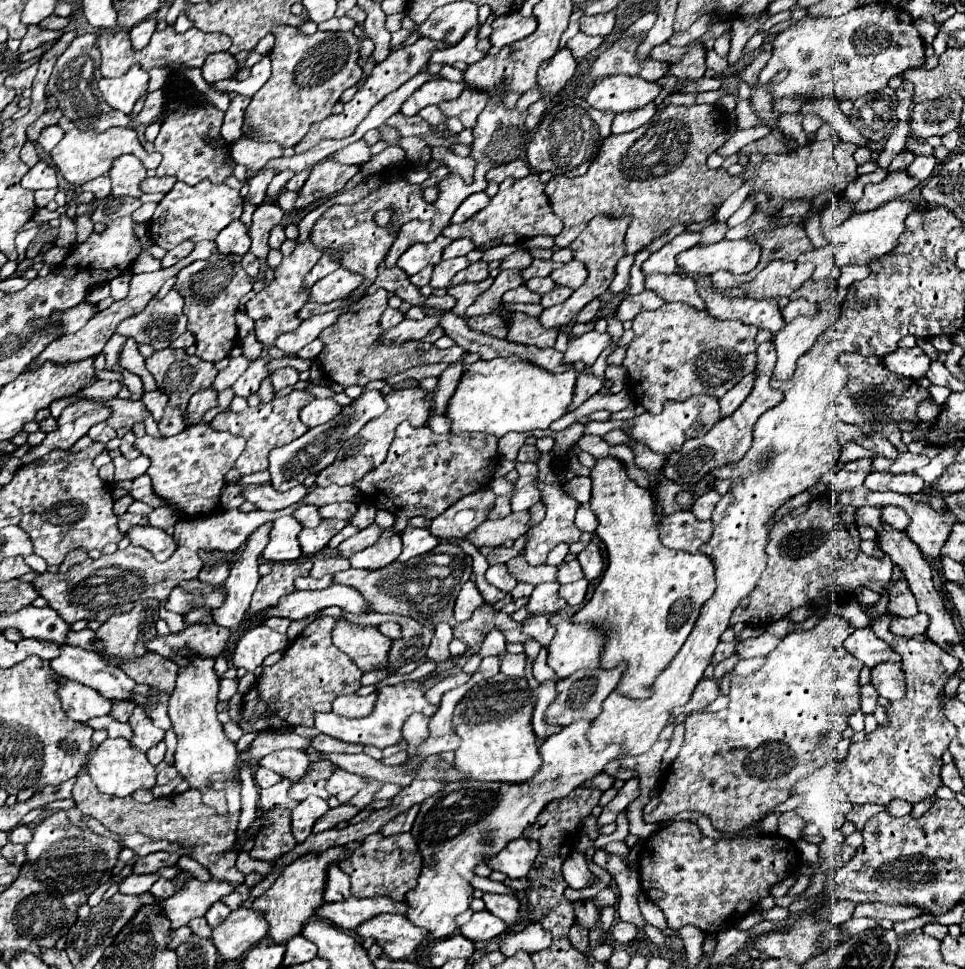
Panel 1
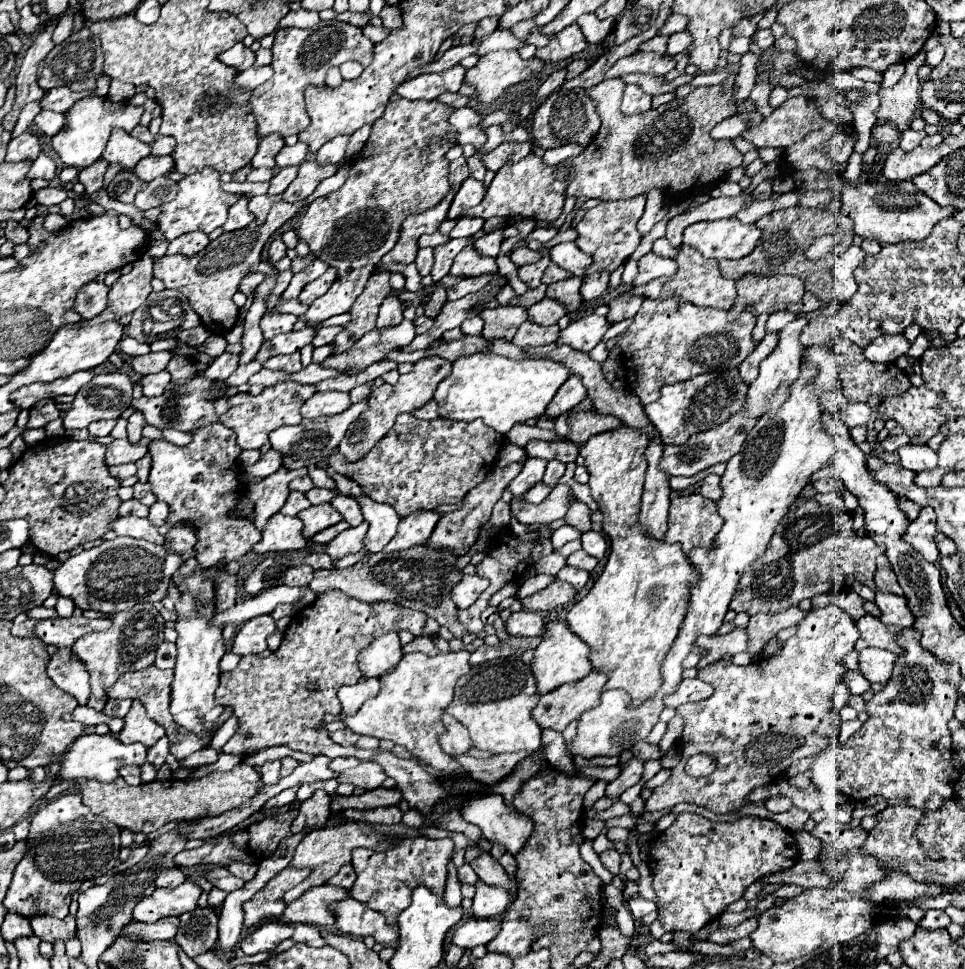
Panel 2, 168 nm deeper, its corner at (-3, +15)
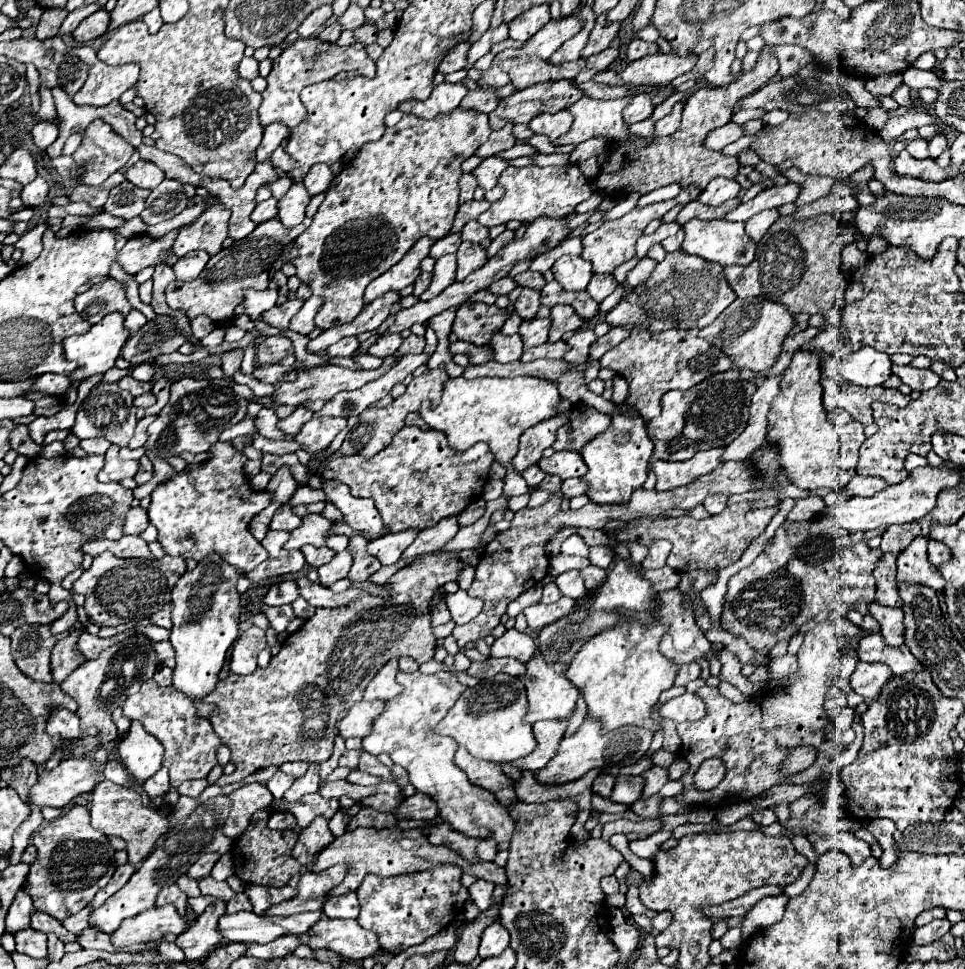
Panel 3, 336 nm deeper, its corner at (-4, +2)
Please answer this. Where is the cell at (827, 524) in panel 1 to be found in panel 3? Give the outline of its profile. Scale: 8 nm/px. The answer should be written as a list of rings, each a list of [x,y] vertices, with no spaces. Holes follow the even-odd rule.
[[[817,519],[785,521],[763,553],[729,579],[721,627],[745,637],[755,651],[769,653],[777,641],[793,637],[823,607],[839,615],[847,615],[849,609],[867,613],[867,605],[875,601],[873,569],[879,559],[881,549],[869,549],[863,541],[851,543],[845,529],[823,531]]]

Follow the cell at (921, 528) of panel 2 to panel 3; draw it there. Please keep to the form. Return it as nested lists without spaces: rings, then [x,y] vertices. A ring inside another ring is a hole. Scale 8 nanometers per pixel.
[[[915,537],[909,547],[899,551],[897,581],[929,585],[935,591],[941,591],[945,579],[941,577],[939,569],[927,559],[927,543],[929,543],[927,537]]]

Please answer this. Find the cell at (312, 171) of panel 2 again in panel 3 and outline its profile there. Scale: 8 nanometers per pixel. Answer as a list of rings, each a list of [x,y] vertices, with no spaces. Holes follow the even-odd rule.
[[[293,183],[285,197],[279,201],[277,217],[285,227],[297,227],[305,219],[305,207],[309,205],[311,195],[303,187],[303,183]]]

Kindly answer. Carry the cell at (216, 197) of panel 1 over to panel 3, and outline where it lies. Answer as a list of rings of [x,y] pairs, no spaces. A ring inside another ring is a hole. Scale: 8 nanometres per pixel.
[[[221,203],[209,207],[193,223],[179,229],[179,235],[173,243],[173,255],[183,257],[193,249],[205,249],[211,255],[219,253],[223,241],[227,239],[227,221],[229,209],[225,209]]]

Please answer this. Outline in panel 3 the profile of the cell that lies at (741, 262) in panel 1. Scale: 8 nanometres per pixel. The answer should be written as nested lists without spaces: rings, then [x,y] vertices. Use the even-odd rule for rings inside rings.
[[[691,219],[689,223],[683,225],[685,231],[685,241],[683,241],[683,251],[689,255],[703,257],[705,261],[719,263],[723,267],[729,265],[749,265],[755,257],[755,241],[745,233],[743,223],[729,223],[729,221],[701,221],[701,219]]]

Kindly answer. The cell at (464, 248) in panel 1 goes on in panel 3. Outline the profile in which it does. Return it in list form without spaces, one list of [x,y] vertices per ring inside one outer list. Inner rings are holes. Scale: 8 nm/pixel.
[[[469,221],[461,231],[461,239],[469,241],[469,243],[481,243],[487,235],[489,235],[489,229],[479,225],[477,221]]]

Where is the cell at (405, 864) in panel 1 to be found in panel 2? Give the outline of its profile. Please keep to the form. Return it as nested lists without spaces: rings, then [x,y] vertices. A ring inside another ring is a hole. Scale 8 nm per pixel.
[[[426,836],[404,838],[400,840],[400,844],[396,844],[396,848],[392,848],[392,852],[372,852],[368,848],[356,848],[356,852],[352,852],[352,866],[358,878],[350,896],[366,904],[368,908],[384,914],[388,924],[396,924],[398,914],[408,908],[414,888],[426,886],[432,894],[444,896],[452,852],[454,842],[450,838],[432,840]]]

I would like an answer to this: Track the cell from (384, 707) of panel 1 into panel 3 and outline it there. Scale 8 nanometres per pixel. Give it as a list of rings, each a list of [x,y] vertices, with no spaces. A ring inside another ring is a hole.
[[[399,671],[397,681],[403,685],[403,693],[385,703],[385,711],[377,717],[377,721],[373,721],[371,733],[363,737],[363,749],[371,755],[387,753],[395,765],[407,769],[411,785],[437,803],[439,815],[453,829],[475,839],[495,839],[497,843],[511,841],[517,827],[515,819],[493,797],[493,793],[471,785],[465,773],[453,763],[457,741],[451,737],[441,737],[433,731],[467,685],[459,683],[451,671],[439,671],[433,675]]]

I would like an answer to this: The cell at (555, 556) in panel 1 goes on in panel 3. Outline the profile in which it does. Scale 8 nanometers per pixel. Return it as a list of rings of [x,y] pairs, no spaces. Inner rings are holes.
[[[571,535],[569,539],[565,539],[561,551],[567,553],[567,555],[579,555],[579,557],[587,557],[589,555],[589,547],[583,543],[583,539],[579,535]]]

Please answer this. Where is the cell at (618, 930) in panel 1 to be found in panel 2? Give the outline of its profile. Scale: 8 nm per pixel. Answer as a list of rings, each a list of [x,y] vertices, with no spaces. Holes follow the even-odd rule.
[[[632,898],[630,902],[628,902],[628,908],[630,908],[630,912],[632,912],[632,916],[636,918],[636,920],[640,920],[642,916],[646,916],[646,914],[650,914],[652,910],[656,910],[656,904],[652,902],[652,900],[644,900],[644,898]]]

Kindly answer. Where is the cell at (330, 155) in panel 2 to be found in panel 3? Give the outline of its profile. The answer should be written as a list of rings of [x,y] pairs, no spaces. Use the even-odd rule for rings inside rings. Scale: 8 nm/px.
[[[313,165],[313,169],[309,169],[309,173],[305,175],[303,183],[305,183],[305,189],[309,191],[309,195],[317,195],[329,187],[333,177],[335,175],[331,171],[331,165]]]

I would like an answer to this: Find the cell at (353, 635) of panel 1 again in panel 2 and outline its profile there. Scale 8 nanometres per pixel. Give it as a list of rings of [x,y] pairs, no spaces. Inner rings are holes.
[[[390,632],[382,638],[376,638],[364,652],[358,656],[360,670],[366,678],[382,678],[390,674],[402,658],[402,646],[396,632]]]

